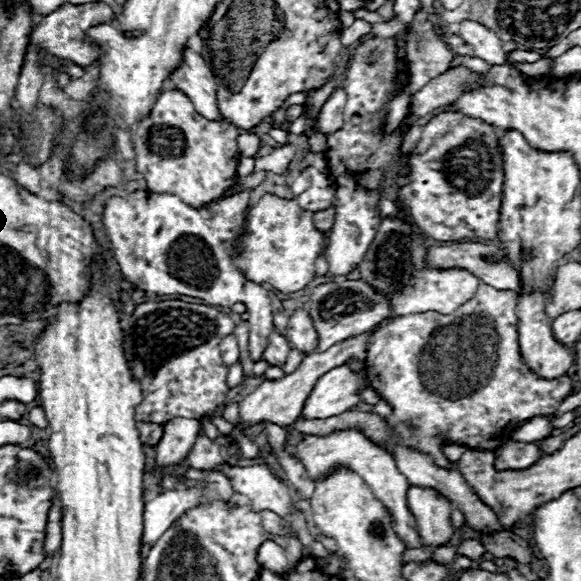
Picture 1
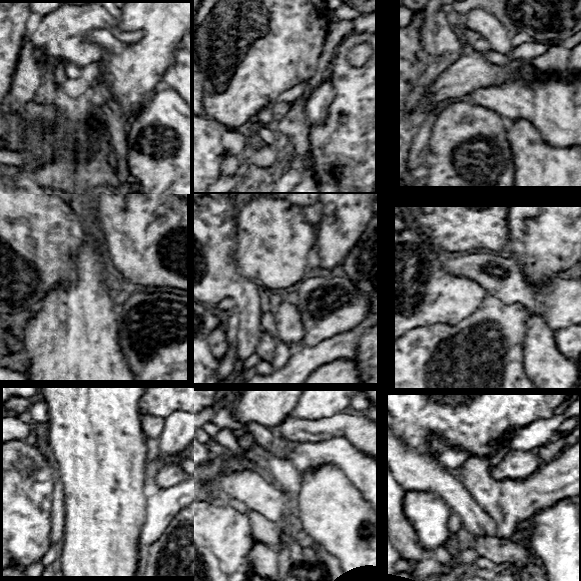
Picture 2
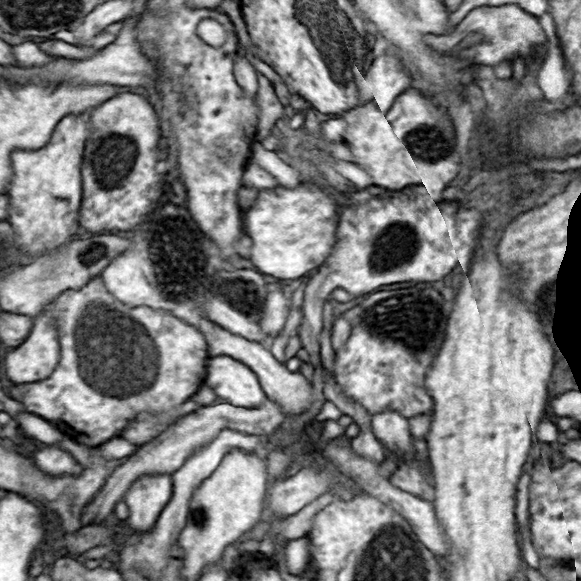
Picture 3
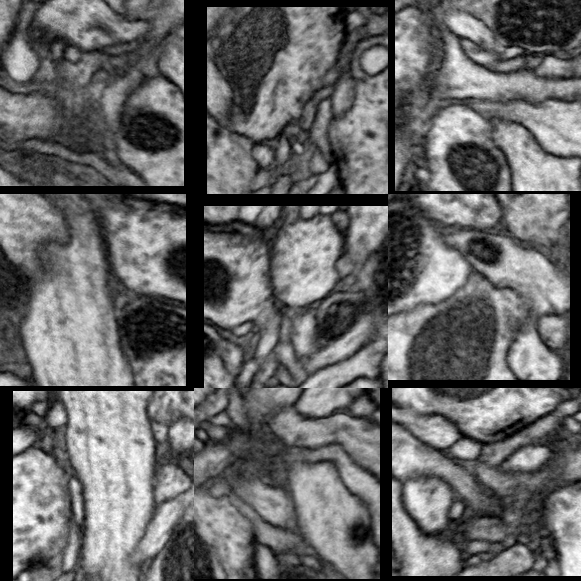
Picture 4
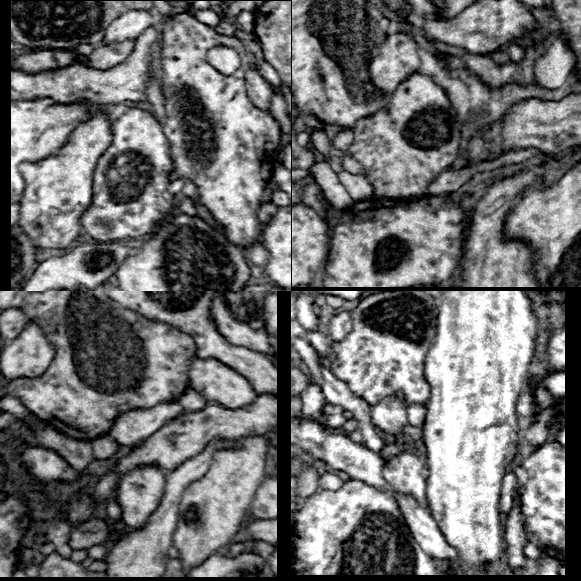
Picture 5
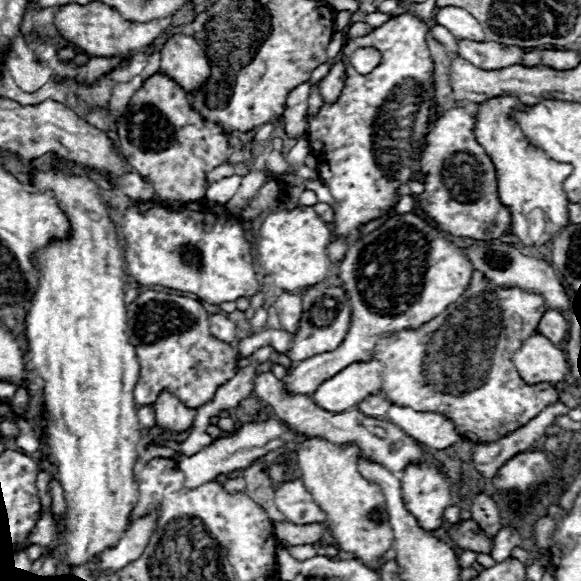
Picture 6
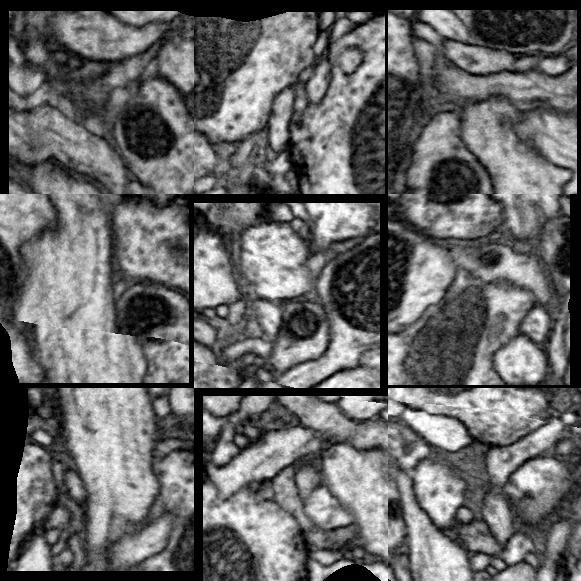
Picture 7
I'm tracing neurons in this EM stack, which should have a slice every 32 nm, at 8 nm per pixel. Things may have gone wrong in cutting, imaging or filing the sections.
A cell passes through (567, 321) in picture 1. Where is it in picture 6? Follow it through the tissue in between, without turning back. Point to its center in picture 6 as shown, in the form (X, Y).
(552, 325)

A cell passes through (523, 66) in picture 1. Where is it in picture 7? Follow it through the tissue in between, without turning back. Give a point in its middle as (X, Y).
(557, 65)

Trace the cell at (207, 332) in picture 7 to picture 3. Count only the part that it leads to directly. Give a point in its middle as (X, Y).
(340, 331)

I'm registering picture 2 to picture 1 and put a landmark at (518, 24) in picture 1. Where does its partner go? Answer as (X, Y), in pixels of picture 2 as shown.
(530, 16)

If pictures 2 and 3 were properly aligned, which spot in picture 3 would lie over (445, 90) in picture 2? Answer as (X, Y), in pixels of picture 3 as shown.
(145, 79)

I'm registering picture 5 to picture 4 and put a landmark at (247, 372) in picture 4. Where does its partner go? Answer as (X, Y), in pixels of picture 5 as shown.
(322, 346)

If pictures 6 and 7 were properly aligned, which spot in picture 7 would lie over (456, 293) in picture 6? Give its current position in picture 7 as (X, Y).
(438, 295)

